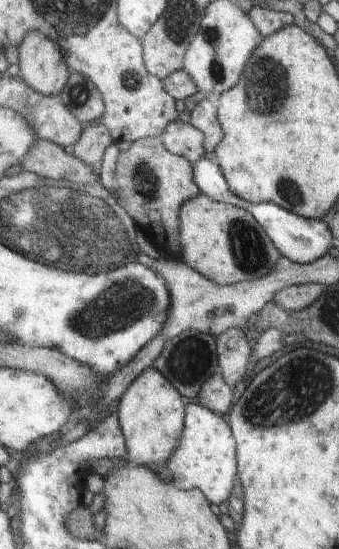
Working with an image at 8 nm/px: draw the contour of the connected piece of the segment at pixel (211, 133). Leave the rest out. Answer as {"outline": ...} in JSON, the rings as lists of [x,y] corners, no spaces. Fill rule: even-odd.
{"outline":[[[205,99],[196,103],[191,110],[190,125],[204,136],[203,148],[205,152],[213,152],[224,138],[216,109],[217,104]]]}

